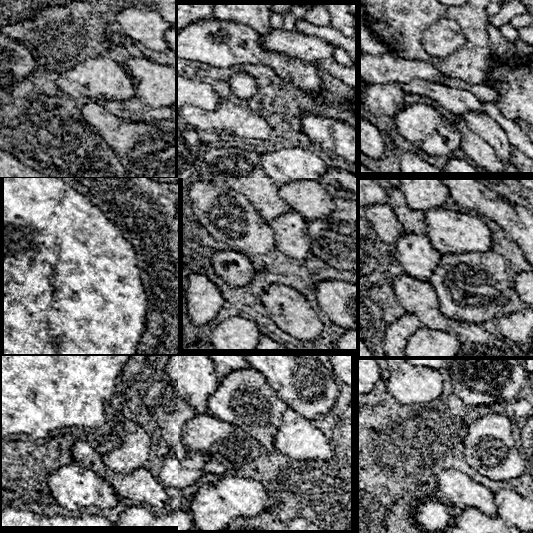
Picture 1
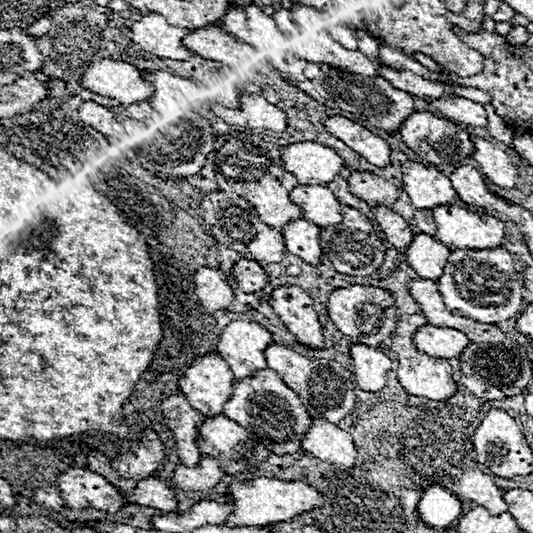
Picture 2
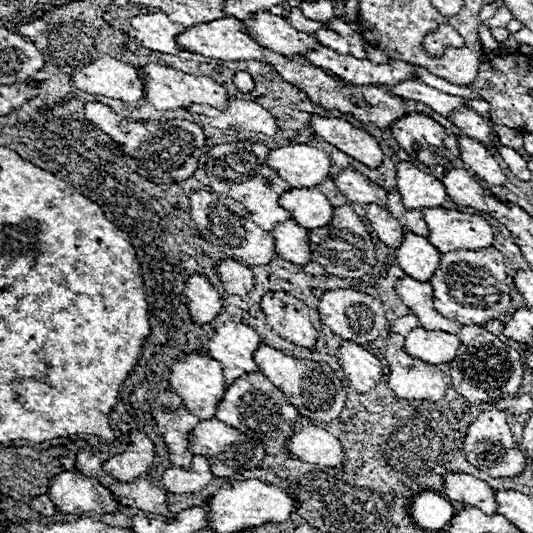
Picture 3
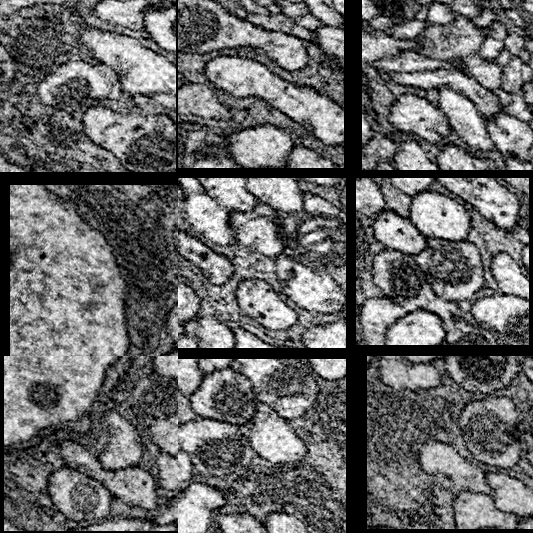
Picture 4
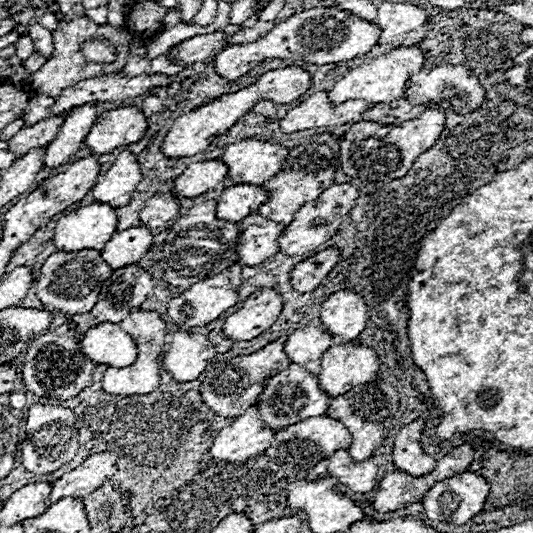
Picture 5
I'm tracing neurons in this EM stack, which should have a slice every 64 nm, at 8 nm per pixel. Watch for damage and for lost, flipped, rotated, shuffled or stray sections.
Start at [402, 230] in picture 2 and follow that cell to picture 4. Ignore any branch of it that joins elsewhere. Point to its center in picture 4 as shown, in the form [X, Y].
[365, 195]

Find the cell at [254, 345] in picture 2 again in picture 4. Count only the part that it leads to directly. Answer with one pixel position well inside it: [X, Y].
[214, 340]

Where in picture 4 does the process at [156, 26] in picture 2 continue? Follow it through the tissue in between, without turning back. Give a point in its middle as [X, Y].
[131, 14]

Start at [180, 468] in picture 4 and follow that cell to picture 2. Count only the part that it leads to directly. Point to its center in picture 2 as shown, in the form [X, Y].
[190, 480]

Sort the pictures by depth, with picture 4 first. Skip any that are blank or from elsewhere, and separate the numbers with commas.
4, 5, 1, 3, 2

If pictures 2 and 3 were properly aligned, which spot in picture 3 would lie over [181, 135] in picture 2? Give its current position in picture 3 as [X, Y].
[176, 139]

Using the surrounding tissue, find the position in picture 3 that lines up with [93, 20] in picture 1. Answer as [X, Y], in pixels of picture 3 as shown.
[96, 21]

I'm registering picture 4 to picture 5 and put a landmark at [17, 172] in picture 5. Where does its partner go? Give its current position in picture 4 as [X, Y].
[521, 163]

